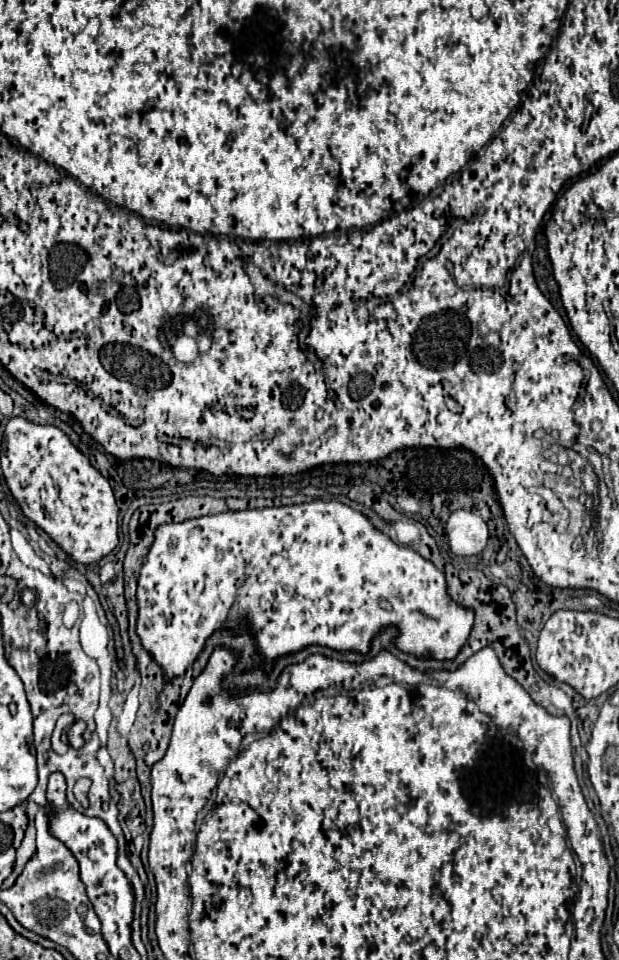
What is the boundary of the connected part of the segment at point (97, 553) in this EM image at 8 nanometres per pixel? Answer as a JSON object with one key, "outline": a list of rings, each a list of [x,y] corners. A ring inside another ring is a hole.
{"outline":[[[11,418],[1,448],[5,482],[23,514],[43,528],[73,560],[99,562],[119,544],[119,508],[107,478],[71,444],[57,426],[41,426],[25,418]]]}

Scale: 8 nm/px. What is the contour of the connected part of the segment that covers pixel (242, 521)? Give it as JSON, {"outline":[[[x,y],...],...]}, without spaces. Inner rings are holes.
{"outline":[[[313,500],[309,504],[297,504],[297,506],[279,506],[279,508],[261,508],[261,510],[241,510],[241,512],[223,512],[219,516],[201,516],[193,520],[185,520],[183,524],[163,524],[163,528],[157,528],[155,532],[155,544],[151,546],[151,552],[147,554],[147,560],[141,568],[139,576],[139,588],[137,588],[137,606],[139,606],[139,620],[137,620],[137,634],[143,642],[143,646],[153,654],[155,662],[163,668],[165,678],[181,676],[185,670],[195,662],[195,658],[201,654],[205,640],[219,628],[235,628],[241,622],[251,622],[253,634],[257,638],[257,646],[261,654],[265,656],[267,668],[271,668],[271,662],[283,654],[291,654],[301,650],[309,644],[321,644],[335,650],[357,650],[361,654],[369,652],[371,638],[385,626],[399,626],[401,636],[397,638],[399,650],[415,652],[419,658],[429,656],[437,660],[455,658],[459,648],[467,642],[467,636],[471,632],[471,612],[463,612],[463,608],[455,608],[451,600],[447,600],[445,580],[443,574],[425,558],[421,558],[415,550],[409,546],[397,546],[389,536],[381,534],[371,526],[371,522],[357,510],[351,510],[349,506],[331,500]]]}

